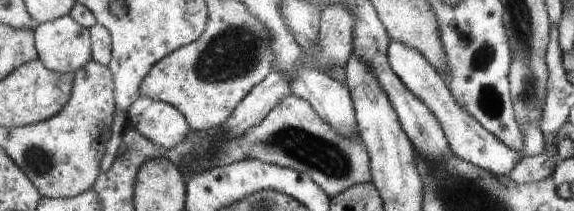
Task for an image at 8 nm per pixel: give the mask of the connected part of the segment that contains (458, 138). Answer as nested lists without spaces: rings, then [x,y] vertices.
[[[392,42],[389,47],[389,62],[394,73],[414,92],[414,96],[420,97],[429,106],[430,112],[440,122],[450,151],[457,158],[476,165],[478,169],[487,171],[496,177],[507,176],[511,172],[522,155],[506,148],[496,136],[483,130],[478,122],[466,113],[466,110],[450,96],[449,89],[446,88],[437,70],[425,60],[417,49],[410,48],[408,44]]]

